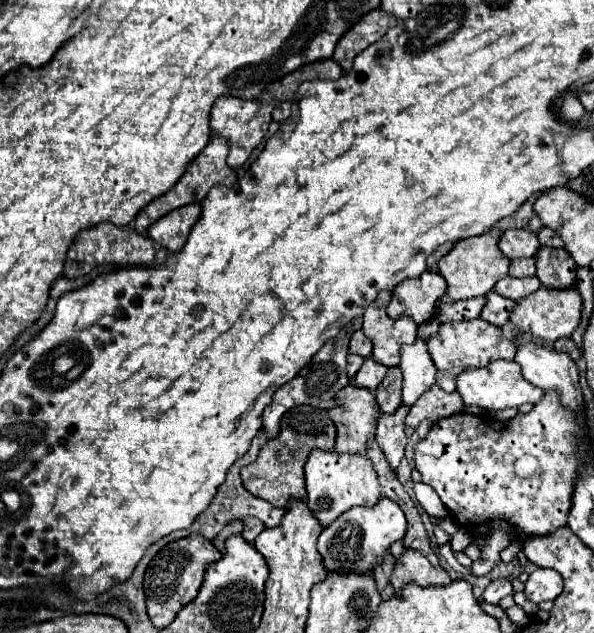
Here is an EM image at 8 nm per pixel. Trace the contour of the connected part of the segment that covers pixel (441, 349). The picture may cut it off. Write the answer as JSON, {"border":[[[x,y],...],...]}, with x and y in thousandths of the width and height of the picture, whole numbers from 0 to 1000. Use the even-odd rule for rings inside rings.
{"border":[[[810,501],[793,507],[773,507],[773,510],[746,510],[739,526],[726,536],[719,536],[719,548],[726,555],[726,567],[736,580],[736,608],[749,615],[753,621],[766,618],[769,596],[790,583],[790,580],[820,580],[833,567],[860,570],[867,564],[867,545],[847,532],[843,520],[813,507]]]}

